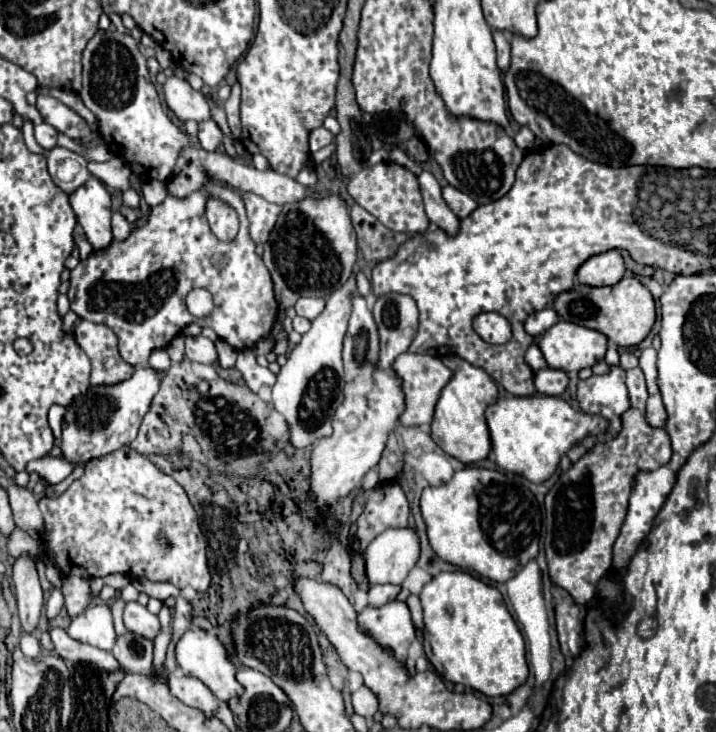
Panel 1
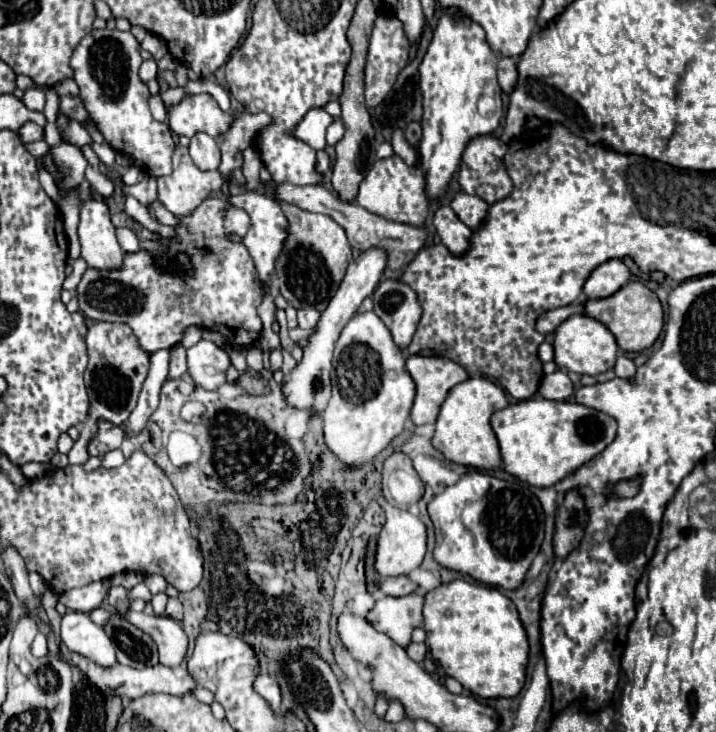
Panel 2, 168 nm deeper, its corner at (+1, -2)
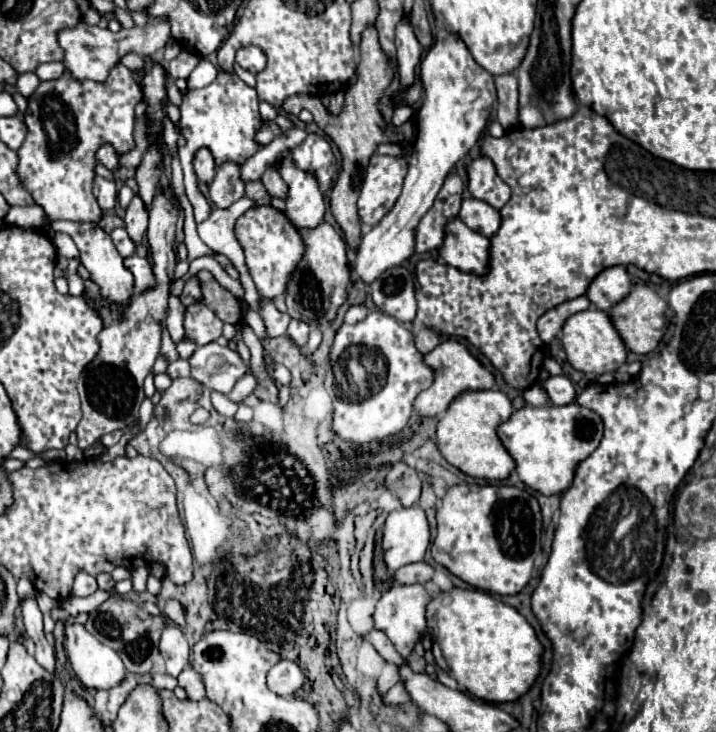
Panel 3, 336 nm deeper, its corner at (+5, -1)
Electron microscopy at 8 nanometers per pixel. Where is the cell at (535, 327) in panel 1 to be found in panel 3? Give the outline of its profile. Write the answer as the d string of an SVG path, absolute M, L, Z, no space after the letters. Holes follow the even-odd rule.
M582 295L582 297L578 297L578 299L566 301L566 303L554 307L554 309L546 311L546 313L538 319L540 339L542 339L544 343L550 343L550 341L560 333L564 321L566 321L570 315L574 315L574 313L578 313L578 311L584 311L584 309L588 309L588 307L590 307L590 301L586 299L586 295Z

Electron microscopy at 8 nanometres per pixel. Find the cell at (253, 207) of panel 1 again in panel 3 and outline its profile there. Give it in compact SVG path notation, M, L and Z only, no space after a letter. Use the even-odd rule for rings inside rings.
M256 205L236 221L236 237L244 249L246 265L258 293L266 299L282 295L286 289L286 279L294 269L294 263L298 263L304 253L304 243L298 229L282 211L270 205Z

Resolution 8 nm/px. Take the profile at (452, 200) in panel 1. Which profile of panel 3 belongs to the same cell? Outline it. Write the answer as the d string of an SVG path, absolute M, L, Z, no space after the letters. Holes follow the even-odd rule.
M468 197L462 201L460 213L458 217L474 231L478 231L484 237L494 235L494 231L498 231L500 227L500 215L498 209L490 207L486 201L476 199L476 197Z

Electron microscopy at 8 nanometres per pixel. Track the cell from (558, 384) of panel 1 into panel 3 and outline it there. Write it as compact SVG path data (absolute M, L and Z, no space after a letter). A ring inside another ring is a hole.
M550 375L548 379L540 381L538 385L546 391L546 395L548 395L550 403L554 403L554 405L572 403L572 401L574 401L574 397L576 397L574 385L572 385L572 381L570 381L566 375L556 375L556 377L554 377L554 375Z

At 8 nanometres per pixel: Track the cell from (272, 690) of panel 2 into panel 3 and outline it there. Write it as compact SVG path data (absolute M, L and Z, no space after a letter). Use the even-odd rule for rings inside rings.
M278 661L268 671L268 687L272 693L280 697L292 697L296 689L300 689L304 683L304 675L300 667L292 661Z

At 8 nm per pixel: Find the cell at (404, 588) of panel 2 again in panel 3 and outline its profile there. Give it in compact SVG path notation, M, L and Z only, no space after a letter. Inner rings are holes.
M424 561L420 563L410 563L406 567L400 567L394 573L394 581L400 585L412 585L412 583L426 583L430 581L434 575L434 569L430 565L426 565Z

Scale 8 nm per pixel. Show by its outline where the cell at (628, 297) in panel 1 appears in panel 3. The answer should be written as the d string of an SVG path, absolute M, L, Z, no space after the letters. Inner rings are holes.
M636 283L636 285L632 285L630 293L608 311L608 315L610 315L610 321L616 327L618 335L622 337L624 345L632 353L650 353L652 349L658 347L658 343L664 335L664 329L670 319L670 309L666 305L666 301L662 297L658 297L650 287L646 287L644 283Z

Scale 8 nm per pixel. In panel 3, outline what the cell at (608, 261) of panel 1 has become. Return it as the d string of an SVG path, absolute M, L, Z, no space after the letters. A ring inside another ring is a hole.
M614 265L604 269L588 287L586 297L590 299L592 305L596 305L602 311L608 311L612 305L616 305L618 301L622 301L628 291L630 291L630 275L626 271L626 267L622 265Z

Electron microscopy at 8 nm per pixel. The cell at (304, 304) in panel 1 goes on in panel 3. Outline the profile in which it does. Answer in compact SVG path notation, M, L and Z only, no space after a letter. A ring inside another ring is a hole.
M292 319L292 321L290 321L290 325L288 325L288 335L290 335L298 345L306 345L308 333L310 333L308 323L304 323L304 321L300 321L300 319Z

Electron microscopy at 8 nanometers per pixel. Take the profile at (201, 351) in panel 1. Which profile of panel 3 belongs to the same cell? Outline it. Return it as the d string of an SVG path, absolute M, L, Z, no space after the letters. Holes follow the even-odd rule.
M218 343L198 347L188 363L192 369L192 379L218 393L230 393L234 383L246 371L240 355L228 347L220 347Z

